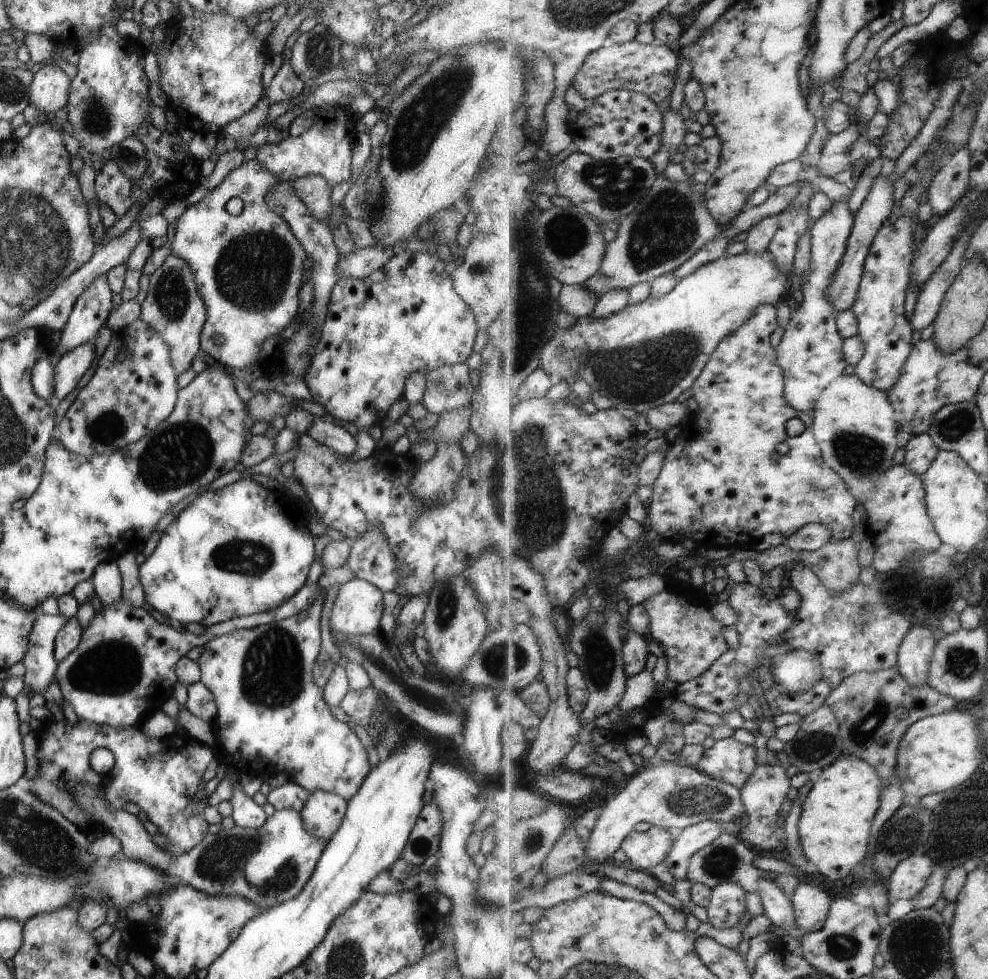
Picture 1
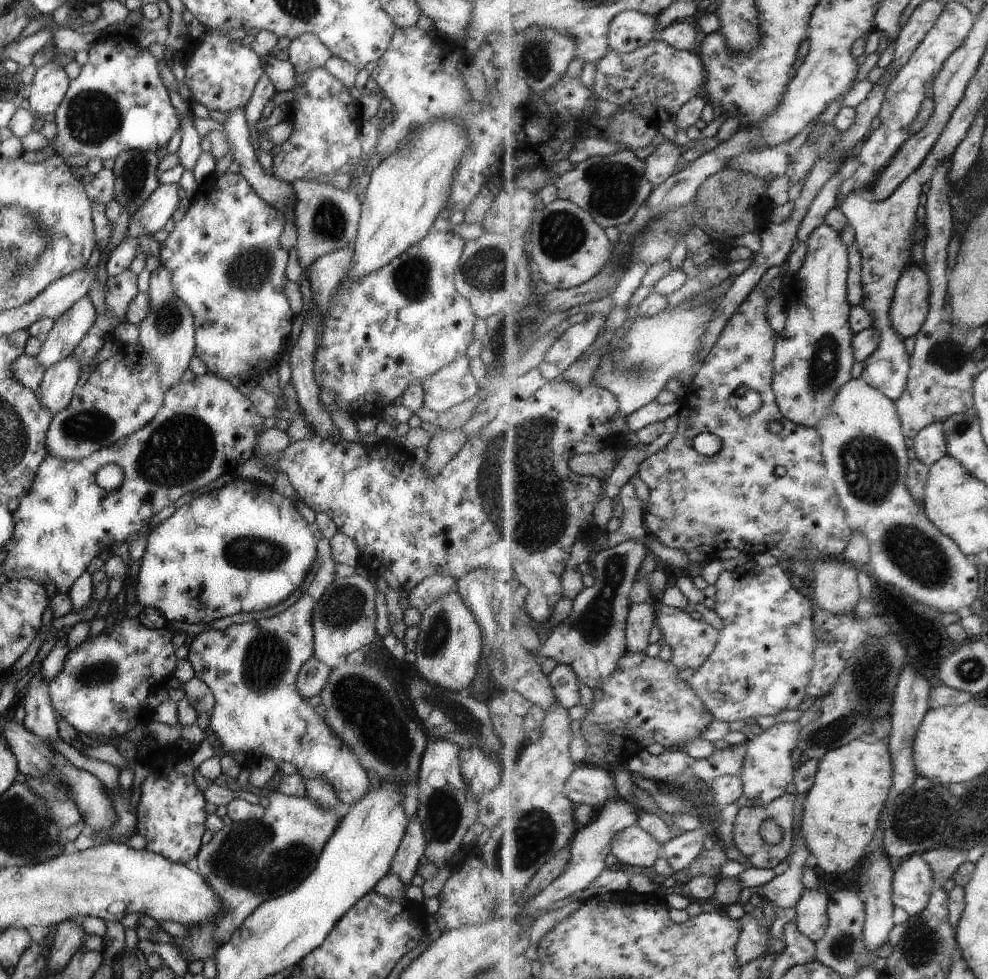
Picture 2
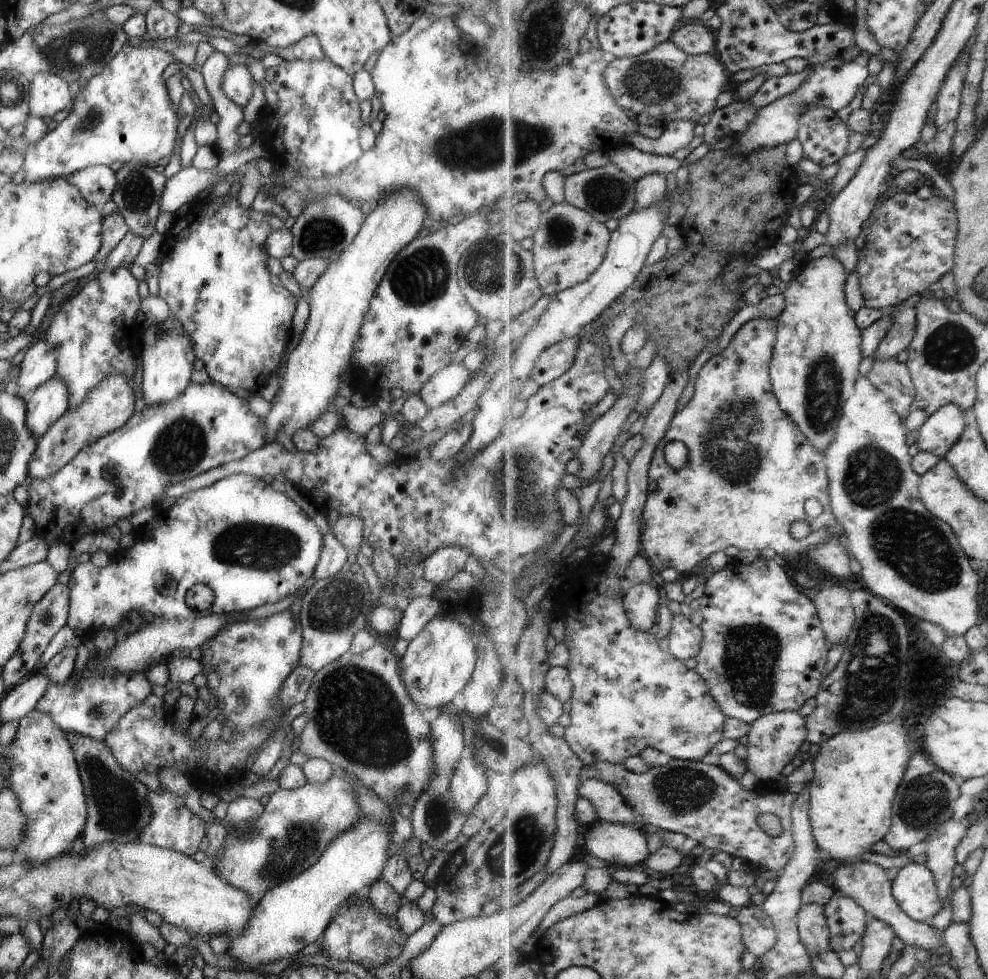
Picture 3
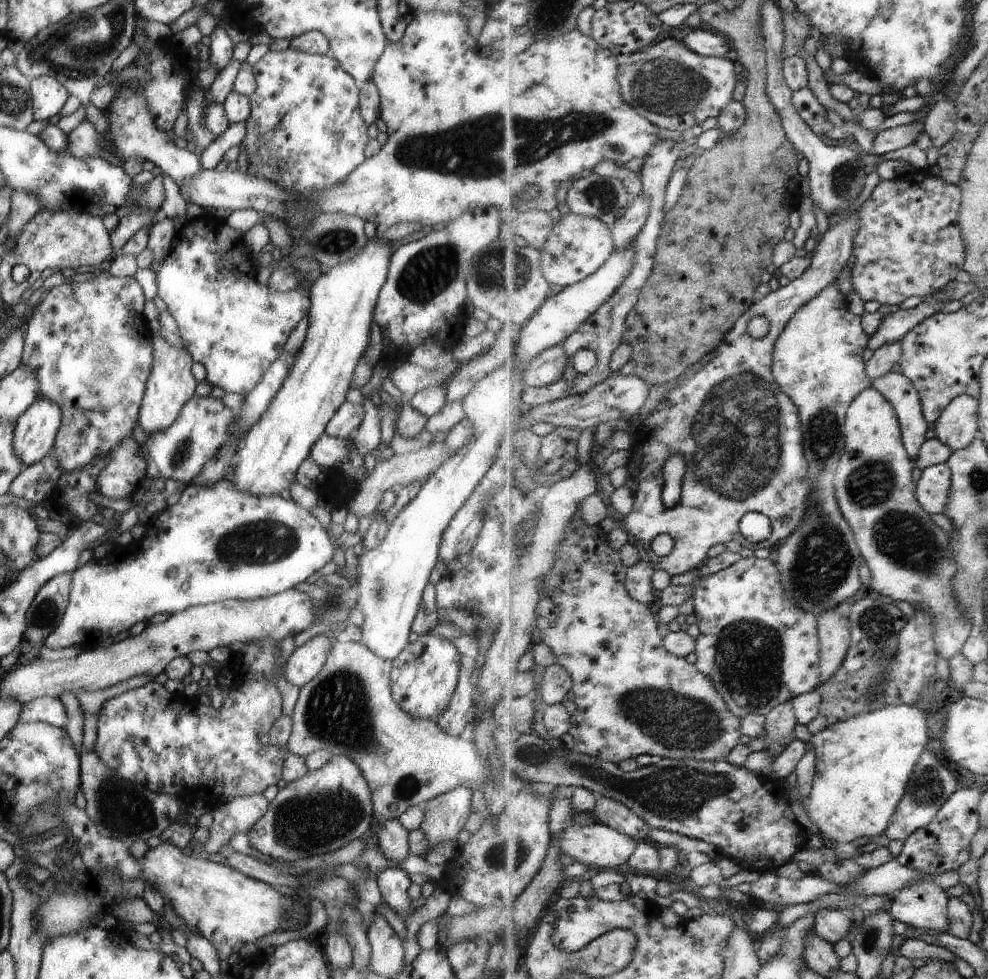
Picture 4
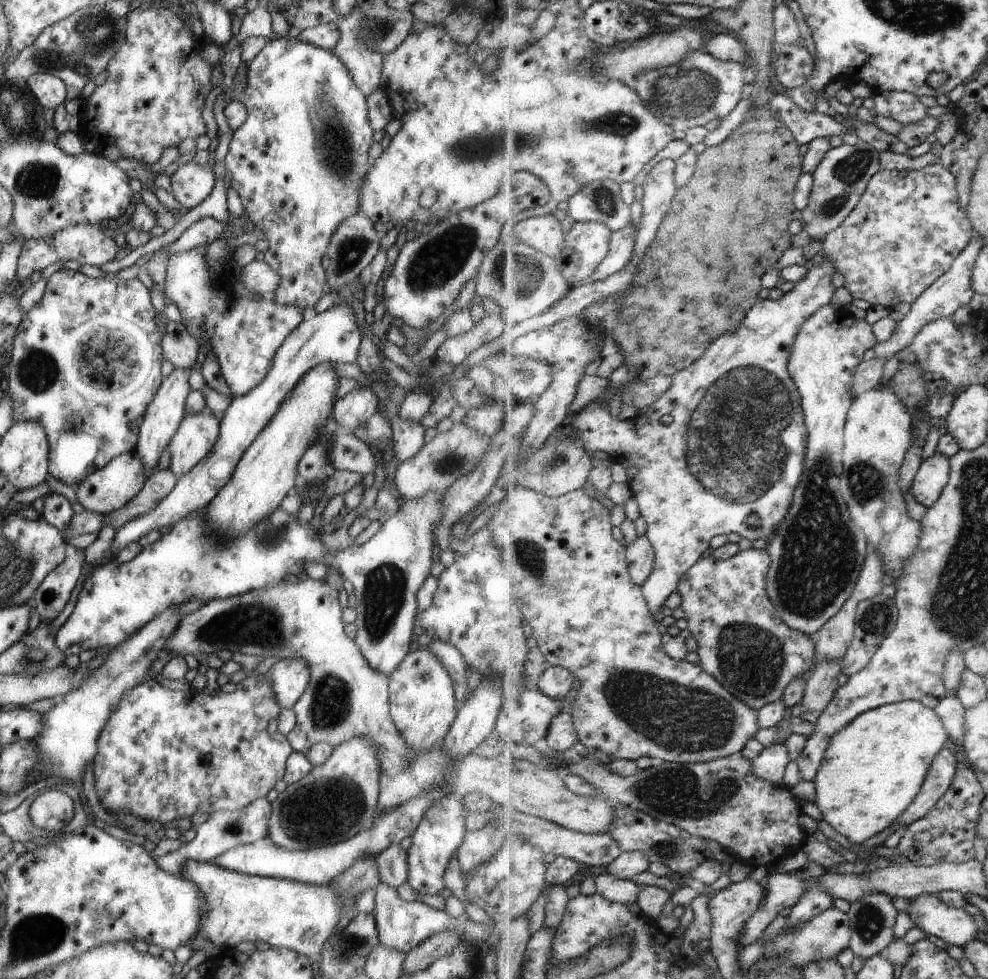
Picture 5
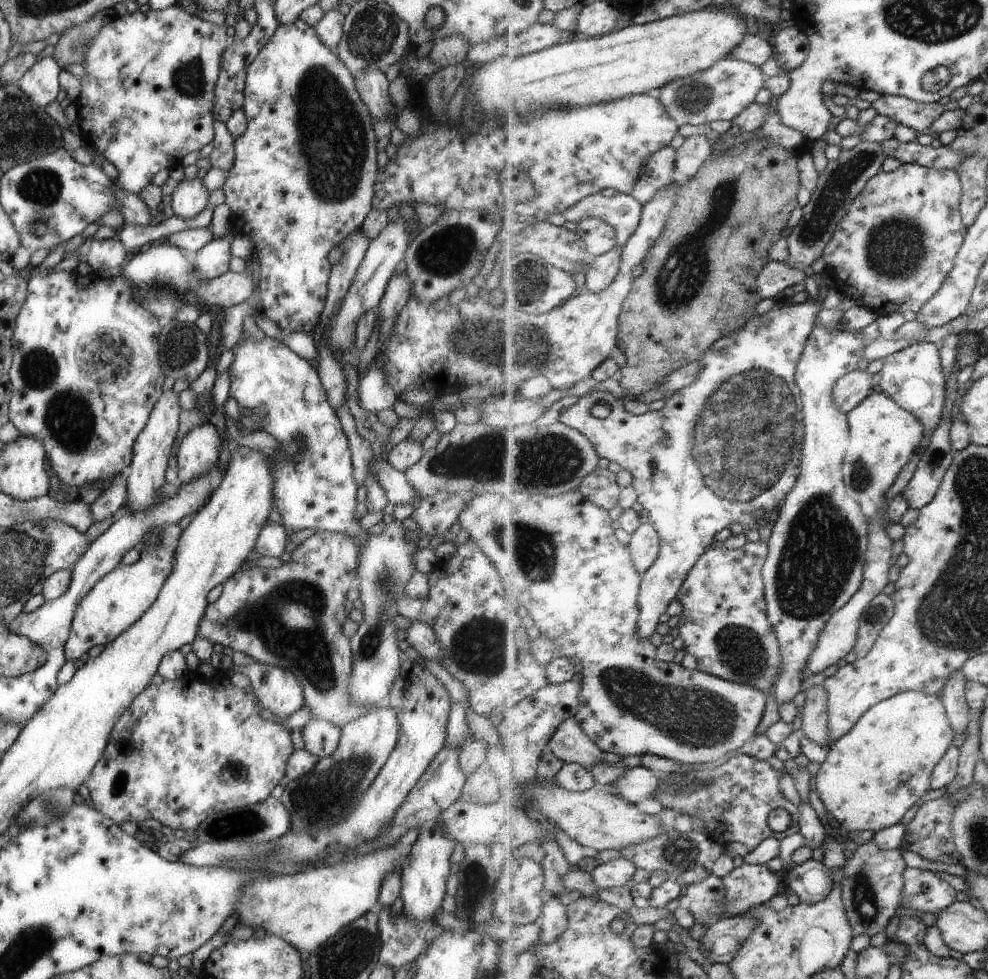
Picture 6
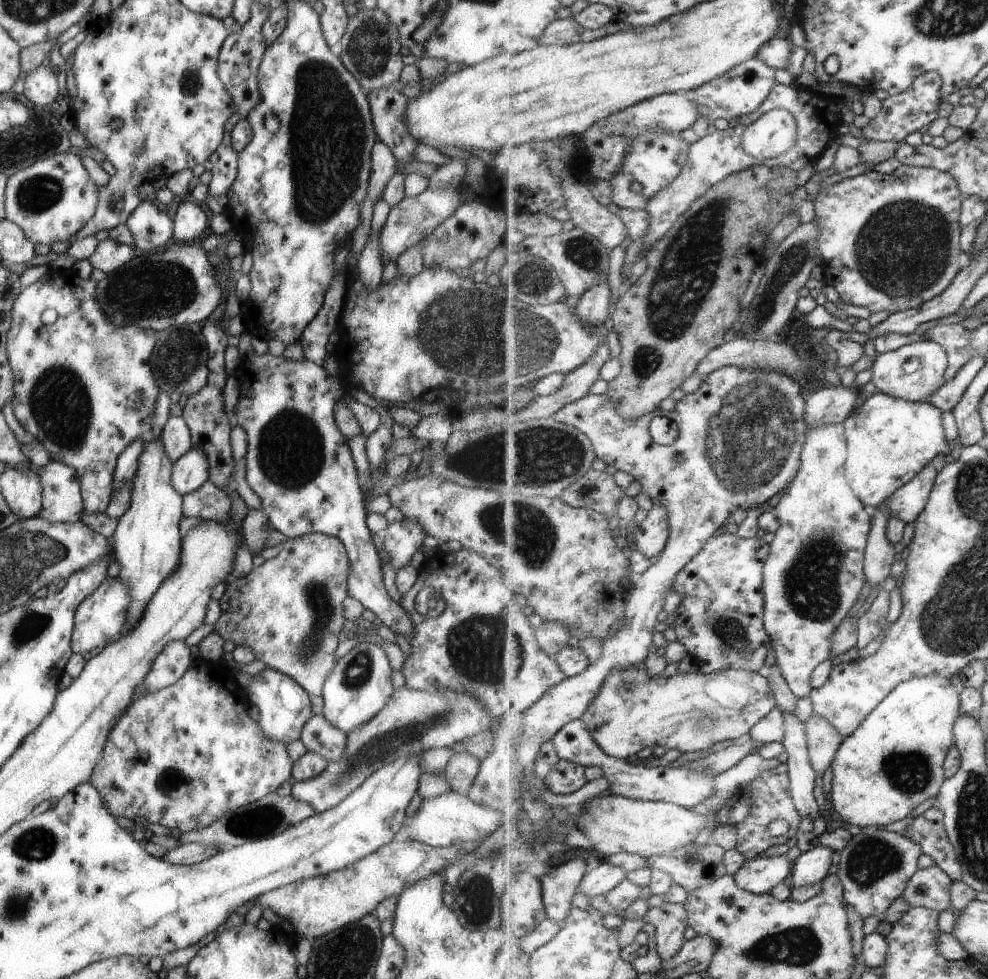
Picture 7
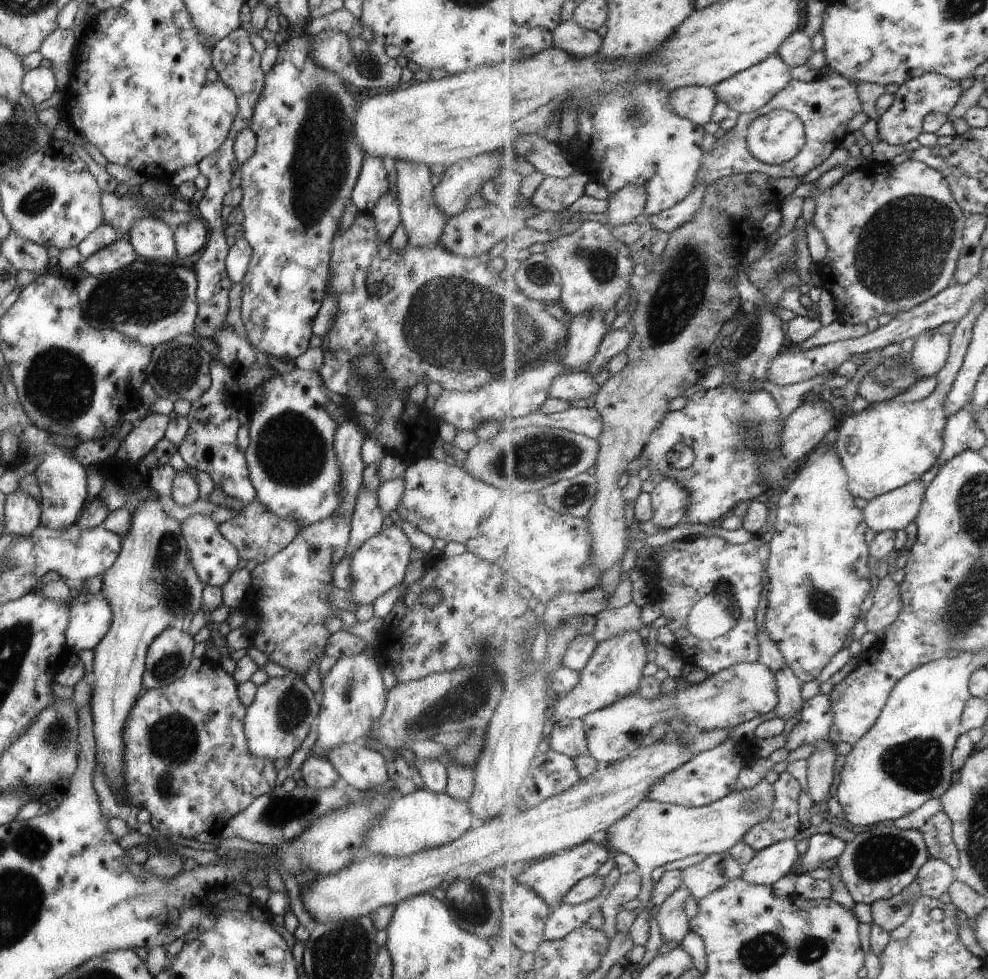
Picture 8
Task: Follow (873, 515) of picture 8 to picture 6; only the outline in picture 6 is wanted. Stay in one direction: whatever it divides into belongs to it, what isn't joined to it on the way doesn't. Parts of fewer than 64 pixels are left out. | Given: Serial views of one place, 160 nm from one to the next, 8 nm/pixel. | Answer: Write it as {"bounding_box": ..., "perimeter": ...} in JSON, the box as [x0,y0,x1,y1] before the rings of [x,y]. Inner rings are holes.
{"bounding_box":[903,418,956,511],"perimeter":[[[950,418],[941,419],[913,478],[908,482],[903,494],[910,508],[917,508],[920,511],[935,500],[956,453],[950,439],[953,423]]]}

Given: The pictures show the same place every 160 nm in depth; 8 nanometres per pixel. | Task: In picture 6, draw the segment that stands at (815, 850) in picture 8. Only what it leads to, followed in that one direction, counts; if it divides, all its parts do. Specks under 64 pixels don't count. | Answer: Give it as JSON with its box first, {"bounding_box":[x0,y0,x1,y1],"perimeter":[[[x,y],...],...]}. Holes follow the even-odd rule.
{"bounding_box":[787,860,834,905],"perimeter":[[[807,860],[795,865],[788,872],[789,883],[787,888],[791,889],[803,903],[814,905],[827,900],[834,890],[831,880],[831,869],[822,861]]]}

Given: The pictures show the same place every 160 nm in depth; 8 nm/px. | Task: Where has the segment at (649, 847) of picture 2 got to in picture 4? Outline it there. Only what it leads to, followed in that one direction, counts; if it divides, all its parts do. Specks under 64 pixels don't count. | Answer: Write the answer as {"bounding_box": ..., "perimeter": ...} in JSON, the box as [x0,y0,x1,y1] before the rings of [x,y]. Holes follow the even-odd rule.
{"bounding_box":[557,822,639,868],"perimeter":[[[596,822],[589,826],[574,825],[572,828],[567,828],[559,834],[557,838],[557,844],[561,846],[563,854],[573,858],[579,863],[586,865],[592,865],[599,868],[623,868],[623,864],[629,861],[629,858],[633,856],[635,848],[637,848],[639,842],[635,841],[631,836],[617,832],[617,830],[611,828],[604,823]]]}

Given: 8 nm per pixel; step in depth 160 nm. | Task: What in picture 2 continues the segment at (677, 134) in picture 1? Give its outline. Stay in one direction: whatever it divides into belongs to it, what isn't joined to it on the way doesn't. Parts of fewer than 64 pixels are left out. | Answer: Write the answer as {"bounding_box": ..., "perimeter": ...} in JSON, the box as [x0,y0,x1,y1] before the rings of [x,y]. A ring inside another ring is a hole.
{"bounding_box":[646,140,685,186],"perimeter":[[[666,140],[646,159],[646,178],[655,186],[663,185],[671,176],[677,173],[679,156],[685,156],[685,151],[676,146],[673,141]]]}

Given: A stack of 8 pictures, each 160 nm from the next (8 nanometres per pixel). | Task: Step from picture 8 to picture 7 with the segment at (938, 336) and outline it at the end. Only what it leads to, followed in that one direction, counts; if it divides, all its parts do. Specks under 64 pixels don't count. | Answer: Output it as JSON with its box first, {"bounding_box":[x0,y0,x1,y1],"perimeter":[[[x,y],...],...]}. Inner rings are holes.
{"bounding_box":[871,339,947,403],"perimeter":[[[923,339],[877,356],[871,368],[872,382],[881,393],[914,403],[927,403],[927,400],[947,383],[947,367],[947,351],[935,341]]]}

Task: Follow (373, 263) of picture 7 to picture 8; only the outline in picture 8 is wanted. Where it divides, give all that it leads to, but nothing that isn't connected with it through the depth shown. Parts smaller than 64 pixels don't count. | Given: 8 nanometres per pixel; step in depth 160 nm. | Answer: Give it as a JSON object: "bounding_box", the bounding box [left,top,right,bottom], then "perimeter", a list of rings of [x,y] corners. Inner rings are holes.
{"bounding_box":[370,190,400,243],"perimeter":[[[389,190],[383,193],[370,212],[374,220],[376,238],[382,243],[388,242],[393,230],[400,223],[398,199],[389,195]]]}

